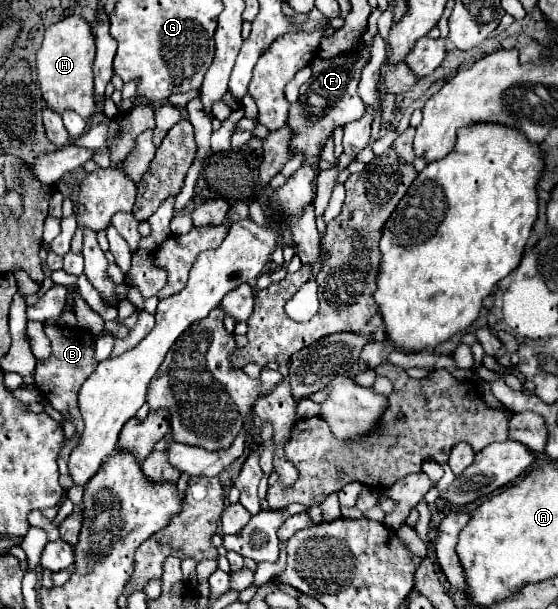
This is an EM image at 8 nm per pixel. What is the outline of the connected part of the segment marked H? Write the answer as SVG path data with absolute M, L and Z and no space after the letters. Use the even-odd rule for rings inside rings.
M68 16L46 30L36 62L38 62L38 80L42 88L42 98L50 110L58 114L64 114L64 110L74 110L84 120L90 120L94 116L96 112L94 72L92 72L94 50L96 46L90 26L78 16Z

